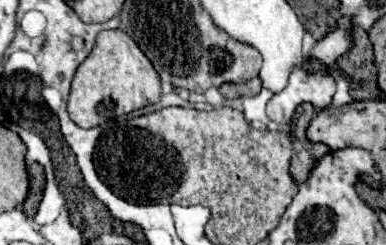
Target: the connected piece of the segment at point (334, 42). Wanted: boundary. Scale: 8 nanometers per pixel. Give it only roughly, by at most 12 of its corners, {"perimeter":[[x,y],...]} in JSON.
{"perimeter":[[350,20],[314,46],[314,56],[324,56],[324,66],[334,64],[352,46]]}

